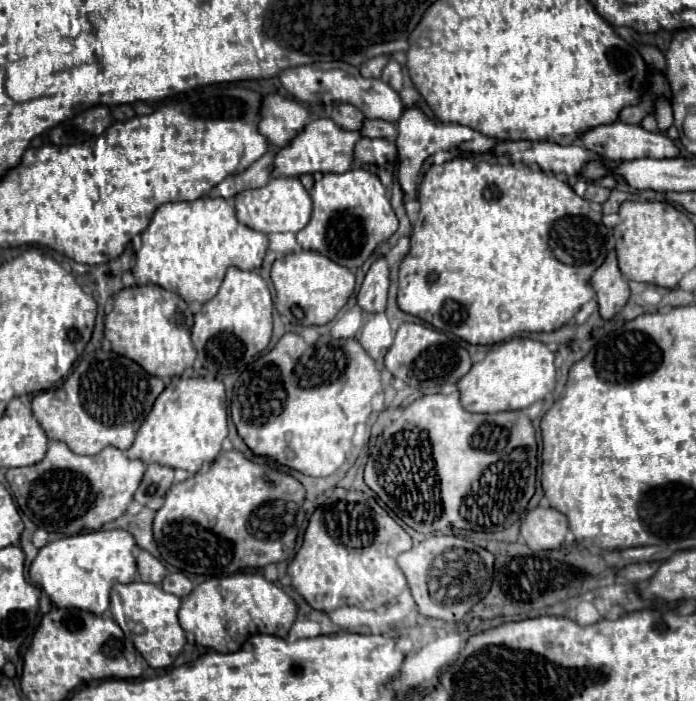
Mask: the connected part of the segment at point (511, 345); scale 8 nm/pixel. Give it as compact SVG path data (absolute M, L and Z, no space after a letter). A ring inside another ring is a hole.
M513 338L497 344L487 352L485 360L471 366L469 374L465 374L457 388L461 394L461 406L467 412L505 412L505 410L523 410L539 400L543 400L555 388L555 364L553 352L529 338Z

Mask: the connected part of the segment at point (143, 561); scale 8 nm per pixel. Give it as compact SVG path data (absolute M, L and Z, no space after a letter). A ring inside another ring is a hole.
M139 550L139 554L137 554L137 572L139 572L141 582L161 584L163 574L165 574L165 566L155 556L151 556L147 550Z

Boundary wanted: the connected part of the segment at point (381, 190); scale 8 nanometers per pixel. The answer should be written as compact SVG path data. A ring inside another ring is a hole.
M353 168L345 174L325 174L315 182L311 198L313 216L311 222L295 234L297 242L303 250L315 250L349 270L357 270L375 252L375 248L389 240L399 228L399 220L387 198L385 186L375 174L363 168Z

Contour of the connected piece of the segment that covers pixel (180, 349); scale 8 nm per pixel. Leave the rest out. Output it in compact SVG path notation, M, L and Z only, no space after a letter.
M155 284L123 288L115 296L113 312L105 318L105 338L111 342L113 352L137 362L157 378L181 376L183 370L193 366L197 352L191 342L191 328L193 312L185 300Z

